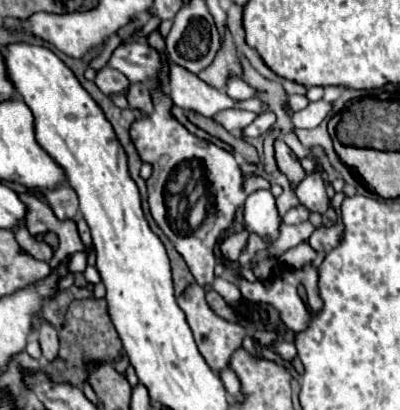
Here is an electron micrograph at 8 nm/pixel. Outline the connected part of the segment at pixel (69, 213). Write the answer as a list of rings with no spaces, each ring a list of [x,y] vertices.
[[[61,185],[55,189],[35,188],[29,189],[33,193],[41,193],[45,197],[45,201],[49,203],[49,207],[53,209],[55,217],[65,221],[65,219],[73,219],[79,211],[79,199],[77,193],[69,187],[69,185]]]

